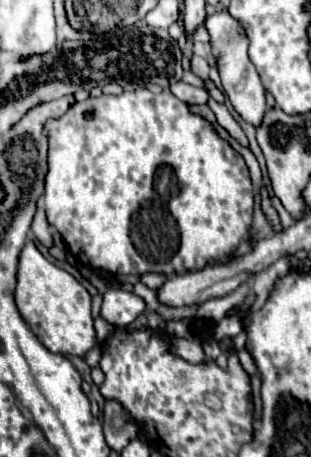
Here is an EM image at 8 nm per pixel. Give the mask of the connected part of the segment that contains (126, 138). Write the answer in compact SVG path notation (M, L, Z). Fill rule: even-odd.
M146 88L122 92L120 96L98 96L88 98L84 102L76 102L70 106L66 116L58 120L50 120L46 124L46 136L50 136L50 168L46 176L46 190L44 190L44 202L46 202L46 216L48 222L62 234L66 246L70 252L86 266L92 266L94 270L104 270L112 276L128 276L128 274L182 274L182 272L196 272L204 270L210 264L226 264L232 260L232 252L236 252L240 240L248 234L252 216L254 216L254 188L250 180L248 166L226 140L218 136L214 126L204 120L202 116L194 114L186 102L178 100L172 92L160 92L152 94ZM92 108L94 118L86 120L84 112Z

